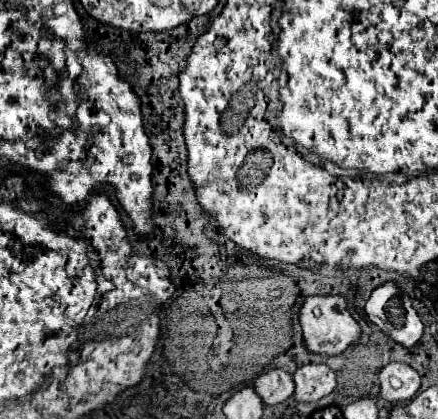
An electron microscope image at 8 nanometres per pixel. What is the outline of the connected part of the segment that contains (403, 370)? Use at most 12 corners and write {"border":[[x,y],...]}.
{"border":[[389,362],[381,374],[381,398],[407,402],[421,378],[403,362]]}

